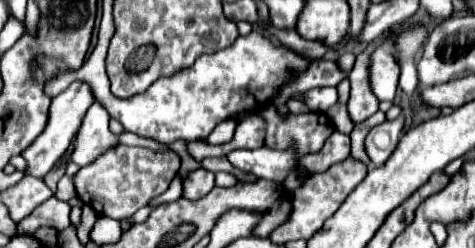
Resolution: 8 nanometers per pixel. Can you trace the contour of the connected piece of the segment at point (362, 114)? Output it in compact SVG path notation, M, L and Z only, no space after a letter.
M373 42L367 46L365 52L361 52L357 56L357 62L353 66L353 70L349 72L349 82L351 82L351 96L349 96L349 102L347 102L347 112L352 121L357 124L363 122L377 112L377 100L369 88L369 72L367 72L367 66L369 66L369 58L371 58L371 52L379 46L379 42Z

